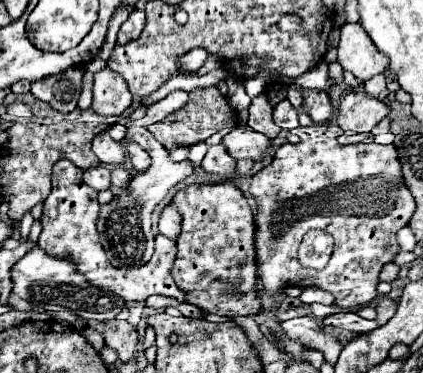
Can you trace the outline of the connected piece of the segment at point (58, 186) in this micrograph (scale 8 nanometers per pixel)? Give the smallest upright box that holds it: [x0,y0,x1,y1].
[38,159,184,301]

